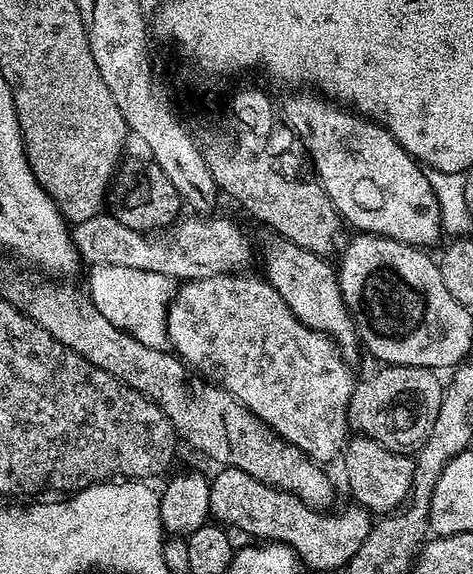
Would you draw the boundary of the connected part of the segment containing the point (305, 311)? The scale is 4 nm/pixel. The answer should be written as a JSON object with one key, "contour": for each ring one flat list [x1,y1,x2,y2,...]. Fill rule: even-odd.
{"contour":[[271,234,270,248,266,251,266,272,264,277,280,293,280,297,292,309,292,313,304,325,313,331,319,331,334,340,343,356,351,357,360,351,358,330,354,328,354,319,340,293,337,270,329,258,300,249,283,235]]}

